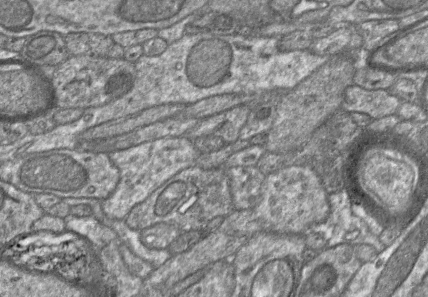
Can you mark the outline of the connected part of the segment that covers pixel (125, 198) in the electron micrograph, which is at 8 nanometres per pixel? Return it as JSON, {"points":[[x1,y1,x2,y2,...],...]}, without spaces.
{"points":[[186,136,166,137,108,153,119,169,120,178,115,190,102,200,102,210,110,219,124,220,131,209,143,202,152,192,179,171,195,165,200,152]]}

